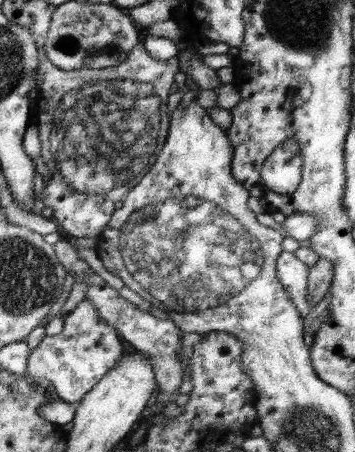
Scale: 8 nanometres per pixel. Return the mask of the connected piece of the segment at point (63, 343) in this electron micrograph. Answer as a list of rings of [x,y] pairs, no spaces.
[[[84,299],[64,315],[64,322],[64,328],[58,335],[45,335],[31,350],[26,378],[34,383],[37,378],[45,378],[50,382],[55,398],[76,404],[115,364],[120,363],[120,358],[130,348],[112,325],[99,318],[98,311],[89,300]]]

